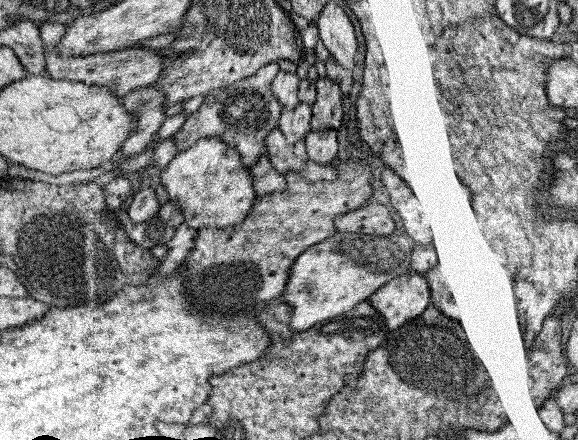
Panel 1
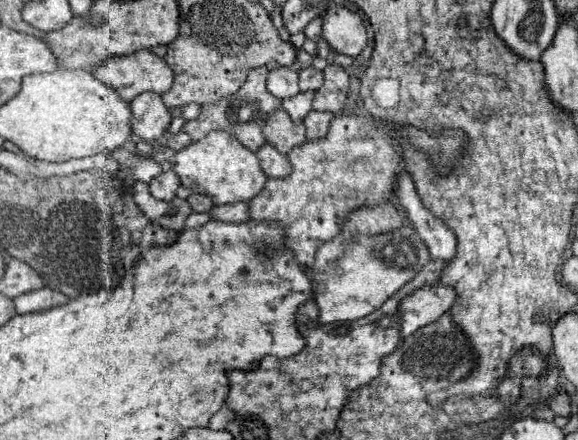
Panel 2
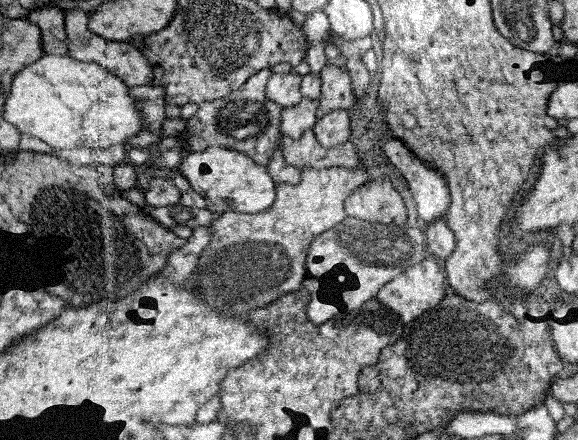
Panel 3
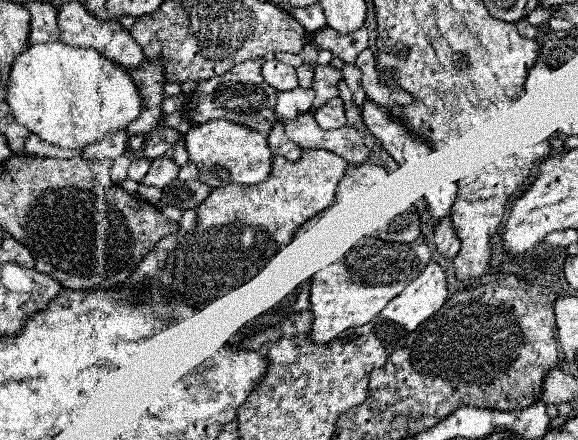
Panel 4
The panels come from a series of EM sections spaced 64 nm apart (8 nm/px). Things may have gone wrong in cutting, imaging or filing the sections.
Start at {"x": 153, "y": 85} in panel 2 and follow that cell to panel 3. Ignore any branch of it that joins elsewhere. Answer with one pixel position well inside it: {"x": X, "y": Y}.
{"x": 122, "y": 59}

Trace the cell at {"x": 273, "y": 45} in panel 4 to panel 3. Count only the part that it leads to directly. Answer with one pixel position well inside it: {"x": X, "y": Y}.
{"x": 218, "y": 41}

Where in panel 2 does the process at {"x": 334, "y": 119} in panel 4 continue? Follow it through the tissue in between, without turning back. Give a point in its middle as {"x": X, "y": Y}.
{"x": 316, "y": 125}

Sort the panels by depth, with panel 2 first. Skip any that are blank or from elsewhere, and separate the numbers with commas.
2, 1, 3, 4

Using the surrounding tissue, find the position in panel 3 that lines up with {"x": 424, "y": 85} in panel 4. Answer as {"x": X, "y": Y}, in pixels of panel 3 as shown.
{"x": 436, "y": 96}

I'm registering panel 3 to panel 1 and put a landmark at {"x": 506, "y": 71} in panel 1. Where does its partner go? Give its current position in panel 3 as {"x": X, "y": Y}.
{"x": 502, "y": 83}

